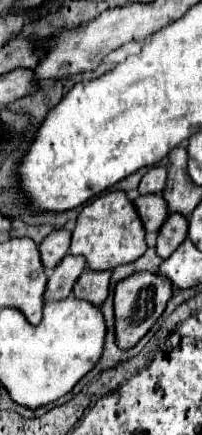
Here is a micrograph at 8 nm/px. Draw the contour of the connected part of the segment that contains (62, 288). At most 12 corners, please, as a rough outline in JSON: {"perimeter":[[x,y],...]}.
{"perimeter":[[65,255],[47,281],[45,301],[67,299],[85,257]]}

